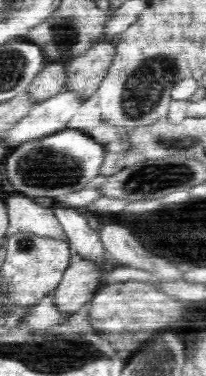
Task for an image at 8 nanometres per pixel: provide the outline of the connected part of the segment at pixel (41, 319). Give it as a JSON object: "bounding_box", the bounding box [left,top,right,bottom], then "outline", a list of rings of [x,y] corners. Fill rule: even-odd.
{"bounding_box":[22,295,69,331],"outline":[[[47,295],[38,303],[30,306],[22,319],[22,326],[32,331],[48,330],[68,321],[69,315],[61,313],[53,303],[52,295]]]}

